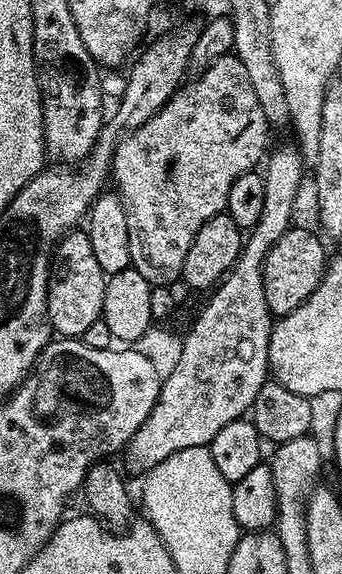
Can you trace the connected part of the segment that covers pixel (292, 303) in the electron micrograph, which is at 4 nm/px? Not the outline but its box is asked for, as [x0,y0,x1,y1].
[264,226,326,318]

